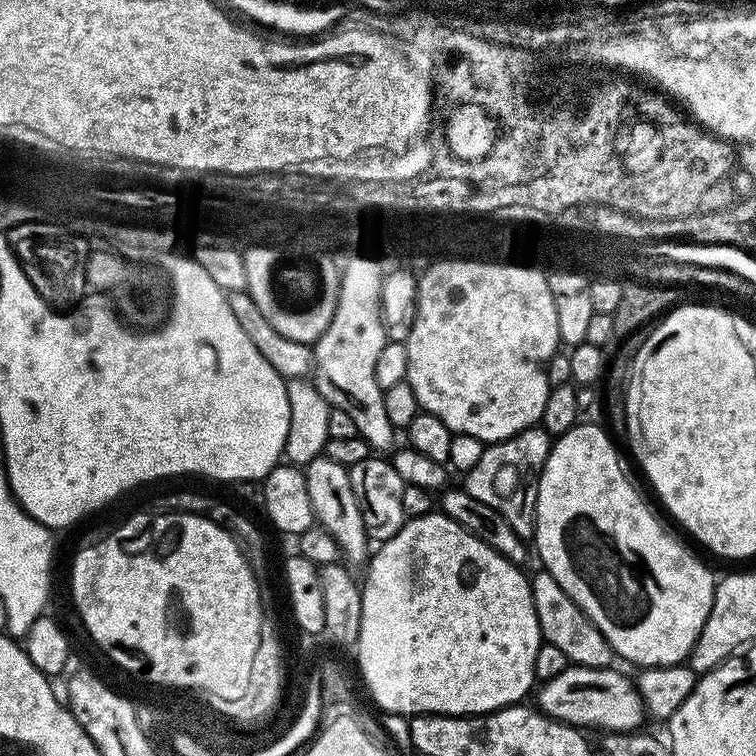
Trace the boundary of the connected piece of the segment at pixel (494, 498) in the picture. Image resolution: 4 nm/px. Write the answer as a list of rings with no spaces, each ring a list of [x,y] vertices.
[[[537,426],[522,430],[509,440],[500,440],[497,444],[487,445],[481,460],[463,477],[462,486],[478,502],[486,502],[493,510],[498,510],[506,522],[525,542],[533,539],[536,531],[536,499],[538,482],[544,469],[548,452],[552,449],[553,437]]]

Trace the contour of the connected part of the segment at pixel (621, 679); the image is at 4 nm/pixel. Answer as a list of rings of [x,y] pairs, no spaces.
[[[569,666],[562,670],[562,674],[558,674],[558,678],[543,681],[539,688],[535,693],[539,711],[562,724],[571,724],[581,730],[602,728],[605,733],[636,732],[641,727],[639,724],[646,720],[644,703],[635,683],[611,666]]]

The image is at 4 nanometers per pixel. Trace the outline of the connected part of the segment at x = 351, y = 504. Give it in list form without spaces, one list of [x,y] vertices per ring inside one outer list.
[[[323,454],[305,465],[304,469],[306,488],[309,491],[310,502],[317,523],[335,538],[341,555],[347,563],[361,563],[360,565],[363,565],[370,554],[370,541],[365,530],[365,524],[362,522],[362,514],[358,508],[357,499],[354,497],[354,490],[350,486],[348,469]]]

